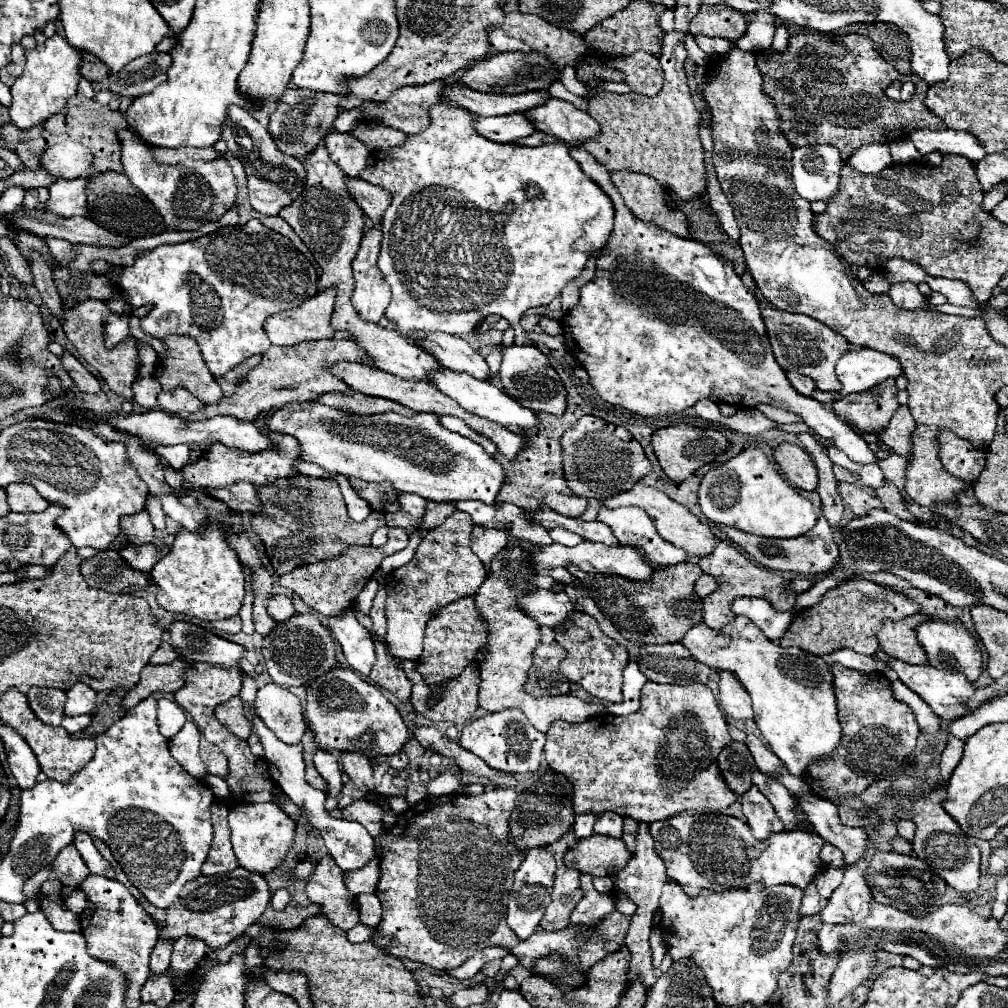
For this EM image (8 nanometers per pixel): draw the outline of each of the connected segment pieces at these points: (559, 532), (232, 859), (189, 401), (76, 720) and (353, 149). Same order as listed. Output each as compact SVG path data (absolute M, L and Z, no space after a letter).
M562 526L550 528L550 530L548 530L548 534L550 534L550 538L552 538L554 542L558 542L558 544L562 544L562 546L576 546L576 544L584 542L584 538L582 538L582 536L574 534L574 532L570 532L570 530L562 528Z
M214 832L214 842L210 848L210 854L202 866L202 874L222 874L228 870L234 870L236 864L236 856L232 852L232 844L230 844L230 832Z
M180 386L170 392L160 392L158 404L162 406L162 410L170 414L190 414L190 412L198 412L204 406L198 396L194 396L192 392Z
M90 714L74 716L74 718L70 718L70 720L64 720L64 722L62 722L62 728L64 728L66 732L70 732L70 734L76 734L76 732L82 732L82 730L90 724L90 720L92 720Z
M330 132L324 138L324 144L326 144L332 160L336 160L336 164L348 176L360 176L360 172L366 168L366 160L368 160L370 152L354 136L342 134L342 132Z

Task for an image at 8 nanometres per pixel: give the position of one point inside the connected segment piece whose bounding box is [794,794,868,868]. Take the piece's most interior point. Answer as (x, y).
(852, 842)

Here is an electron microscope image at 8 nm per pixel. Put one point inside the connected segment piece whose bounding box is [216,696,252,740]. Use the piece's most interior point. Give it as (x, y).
(230, 714)

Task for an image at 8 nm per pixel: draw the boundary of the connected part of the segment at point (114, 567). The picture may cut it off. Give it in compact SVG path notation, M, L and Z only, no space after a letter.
M104 550L92 560L82 560L80 572L88 584L118 594L134 594L136 590L144 588L150 578L144 572L128 568L128 564L120 560L118 550Z

